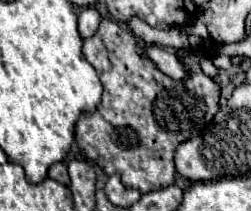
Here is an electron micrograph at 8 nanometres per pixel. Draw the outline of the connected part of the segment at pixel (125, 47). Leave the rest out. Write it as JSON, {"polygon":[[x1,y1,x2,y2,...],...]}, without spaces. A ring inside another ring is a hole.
{"polygon":[[104,18,100,22,96,34,84,40,82,54,94,66,94,70,98,72,102,86,104,86,104,94,102,94,102,100,96,106,96,110,84,112,76,124,76,140,80,144,84,156,94,160,96,164,100,164,106,174,120,174,124,186,136,188,142,194,150,192,150,190,162,190,162,188,174,184,174,176,176,176,174,150,176,150,176,146,180,142,186,142,186,140,198,136,204,130,204,126,216,116,216,112,220,108,220,104,218,104,220,102,220,86,214,80,210,80,208,76,204,76,204,72,200,68,200,58,204,56,204,52,188,48,181,49,177,53,188,70,188,78,180,84,180,80,172,80,168,76,164,76,148,58,142,56,132,30,128,30,126,26,122,26,110,18]]}

